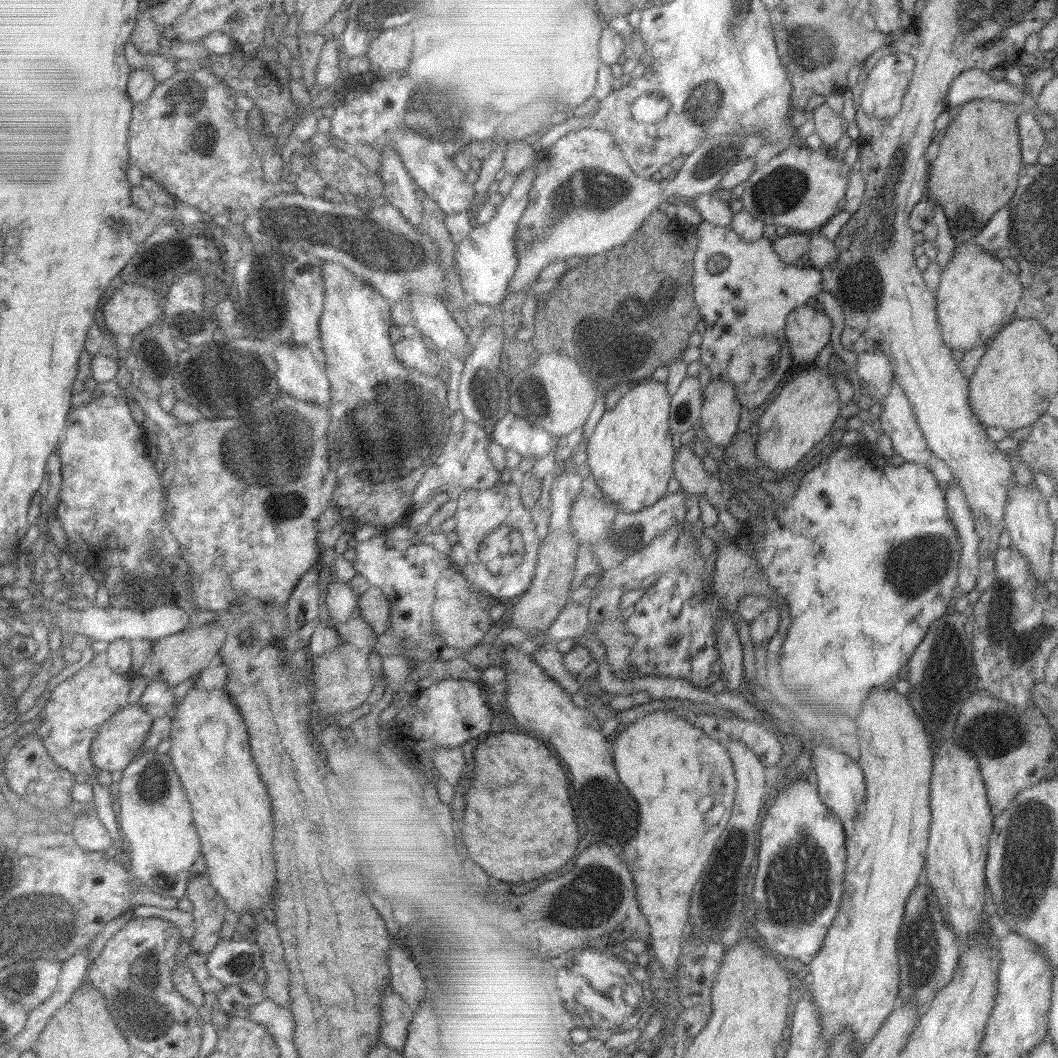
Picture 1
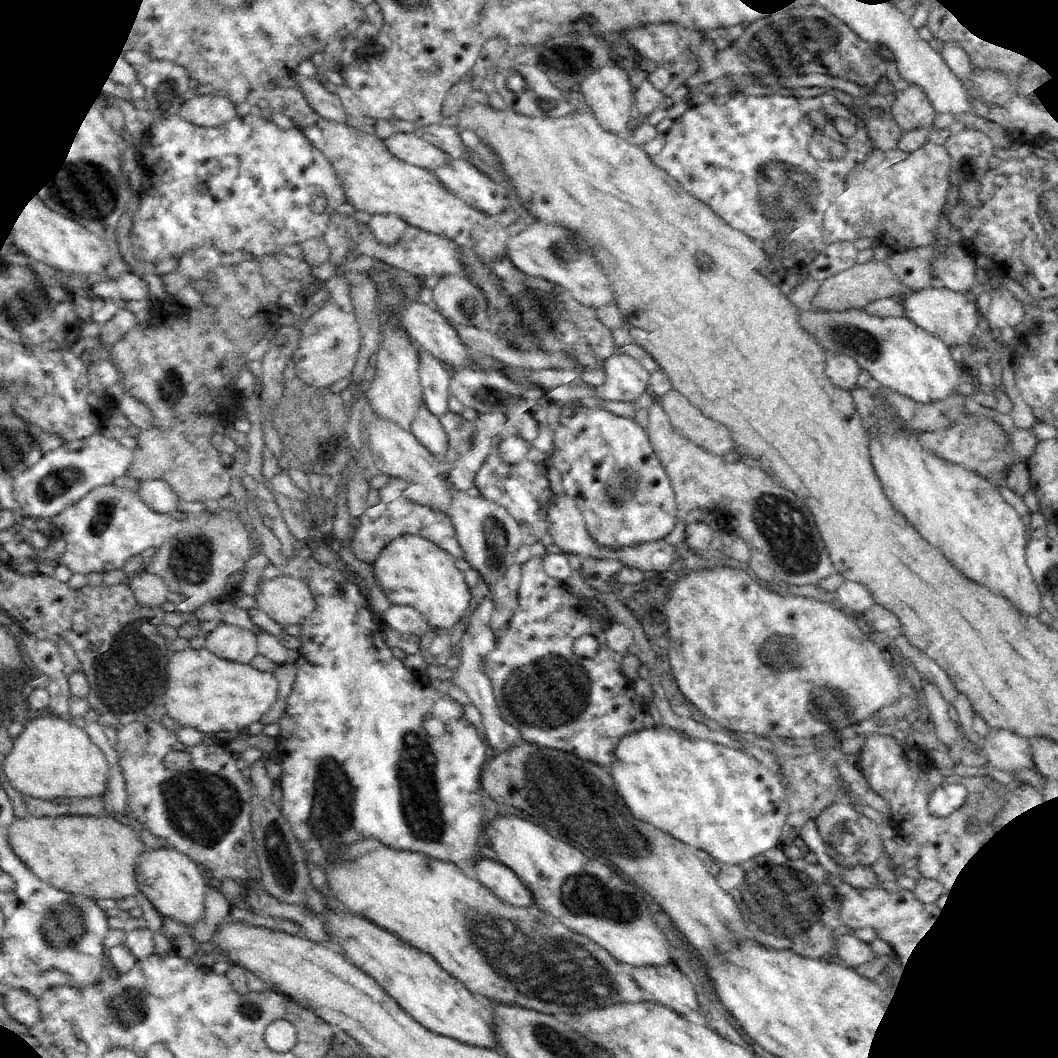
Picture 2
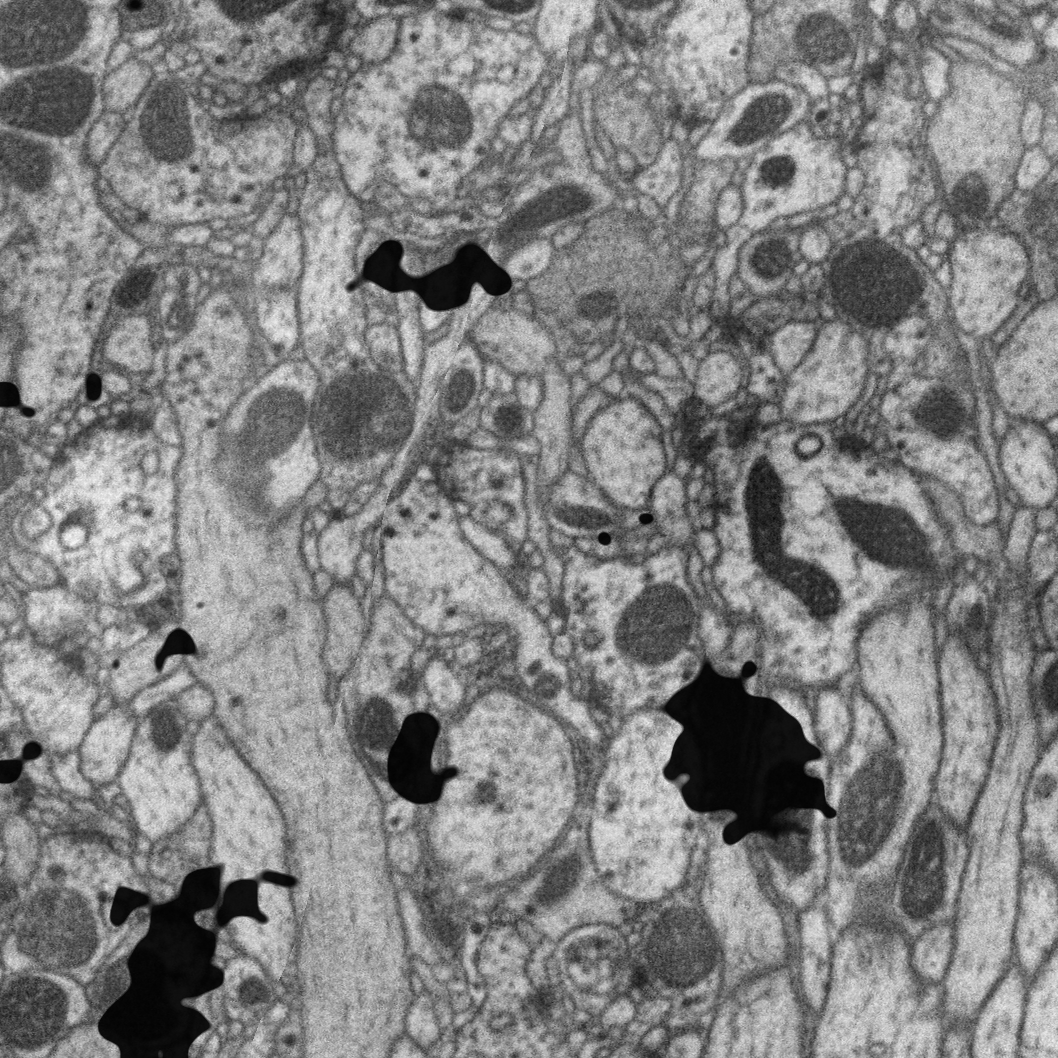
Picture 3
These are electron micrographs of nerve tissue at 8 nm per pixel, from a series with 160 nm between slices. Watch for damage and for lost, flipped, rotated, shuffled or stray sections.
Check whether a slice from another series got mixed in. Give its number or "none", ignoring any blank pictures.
none

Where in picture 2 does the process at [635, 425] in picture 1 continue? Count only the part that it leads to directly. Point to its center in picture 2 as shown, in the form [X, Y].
[413, 570]

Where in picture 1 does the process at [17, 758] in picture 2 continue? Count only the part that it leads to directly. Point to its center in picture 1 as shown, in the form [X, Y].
[977, 298]

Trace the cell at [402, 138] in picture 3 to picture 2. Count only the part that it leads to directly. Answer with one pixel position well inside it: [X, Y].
[260, 179]

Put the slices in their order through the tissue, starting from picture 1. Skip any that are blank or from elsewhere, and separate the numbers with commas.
1, 3, 2

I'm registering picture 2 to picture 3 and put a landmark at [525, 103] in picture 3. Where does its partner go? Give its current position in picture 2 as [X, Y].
[180, 271]

